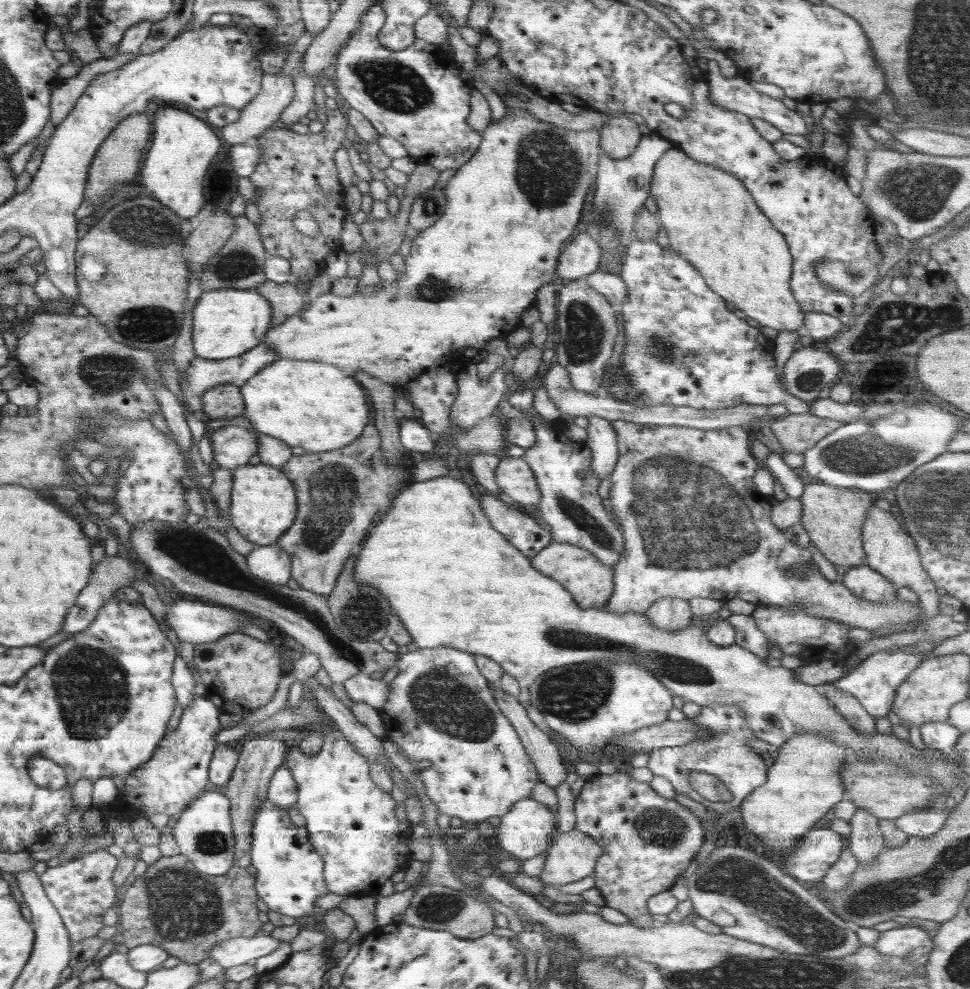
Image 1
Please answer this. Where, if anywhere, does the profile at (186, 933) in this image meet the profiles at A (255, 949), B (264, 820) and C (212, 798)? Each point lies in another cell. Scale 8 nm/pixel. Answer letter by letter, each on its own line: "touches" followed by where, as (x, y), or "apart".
A: touches (229, 939)
B: touches (255, 888)
C: touches (201, 871)

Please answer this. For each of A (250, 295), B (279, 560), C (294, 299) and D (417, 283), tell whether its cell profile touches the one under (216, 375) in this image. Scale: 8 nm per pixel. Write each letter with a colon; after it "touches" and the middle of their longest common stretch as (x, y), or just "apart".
A: touches (229, 357)
B: apart
C: apart
D: touches (271, 349)

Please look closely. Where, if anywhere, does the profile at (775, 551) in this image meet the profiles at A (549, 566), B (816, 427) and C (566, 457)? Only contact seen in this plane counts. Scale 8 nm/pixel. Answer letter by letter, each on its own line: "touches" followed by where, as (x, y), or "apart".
A: touches (613, 586)
B: apart
C: touches (624, 544)

